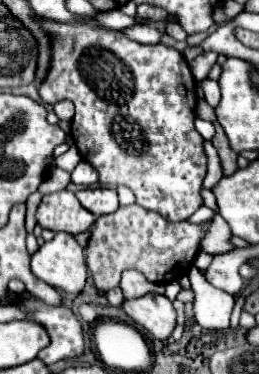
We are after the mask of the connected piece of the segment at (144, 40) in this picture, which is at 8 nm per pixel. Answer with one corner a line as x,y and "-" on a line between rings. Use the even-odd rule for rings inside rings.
136,22
120,32
140,44
156,44
156,42
160,42
160,36
162,36
152,24
146,24
146,22

